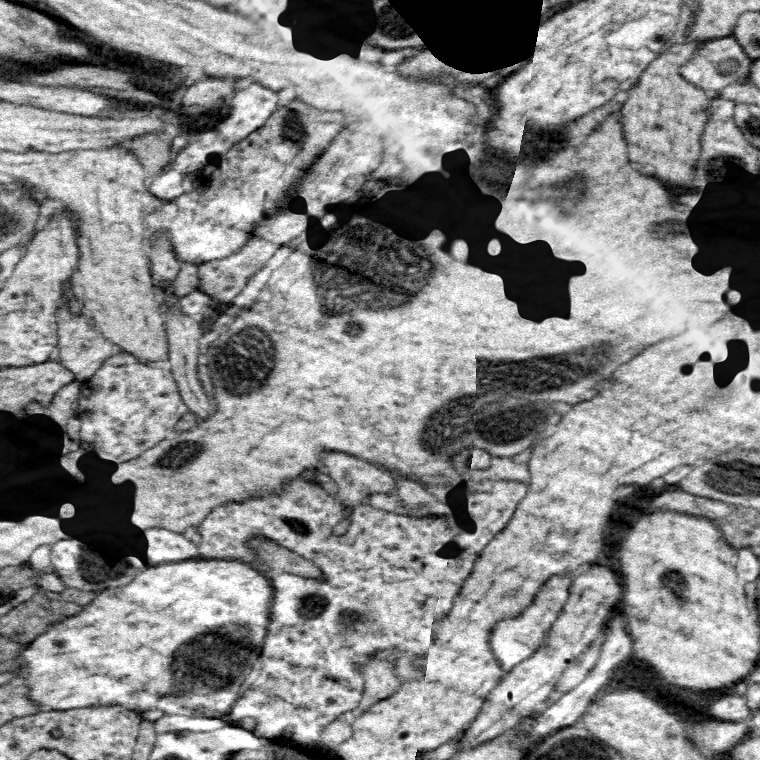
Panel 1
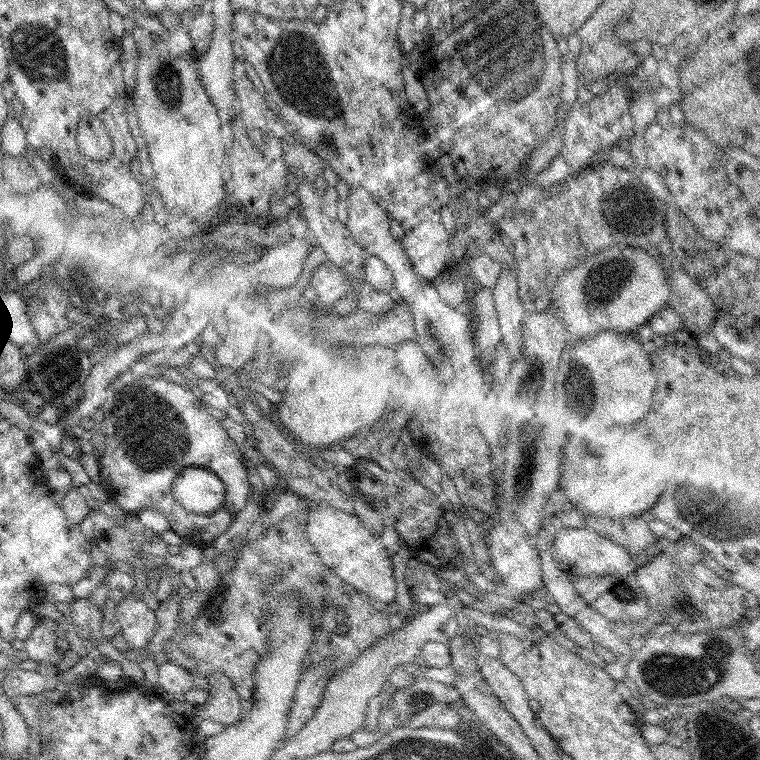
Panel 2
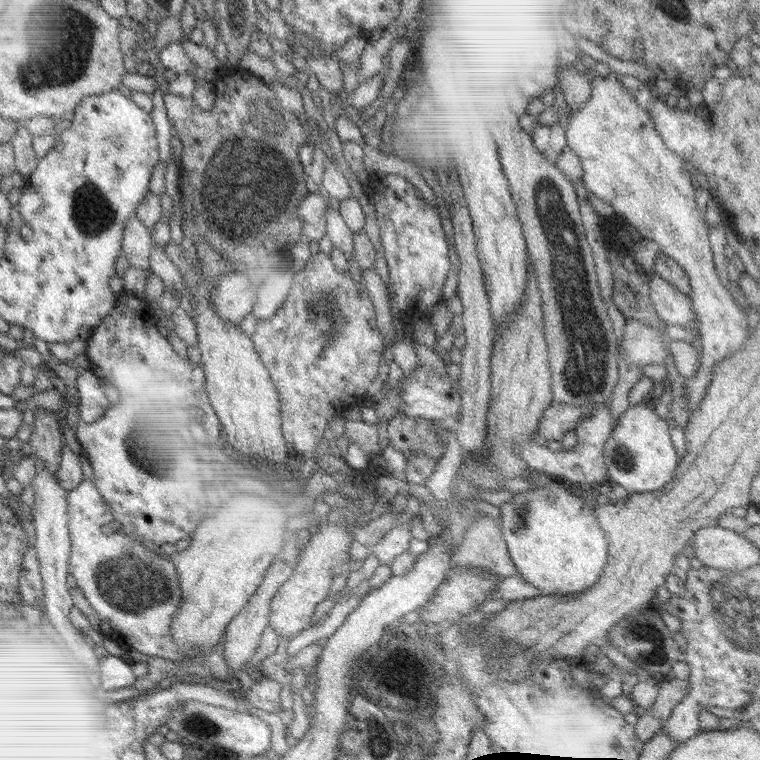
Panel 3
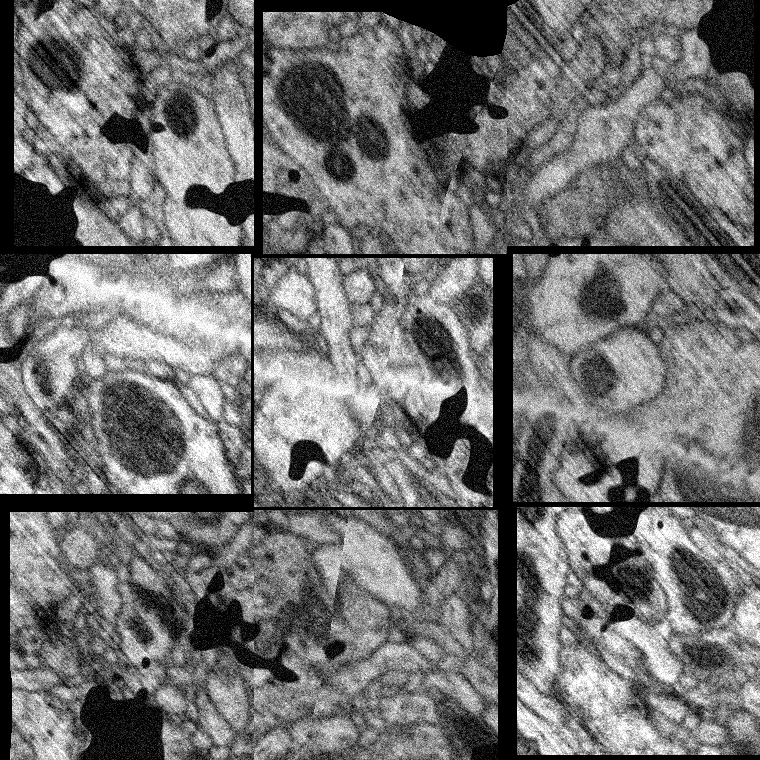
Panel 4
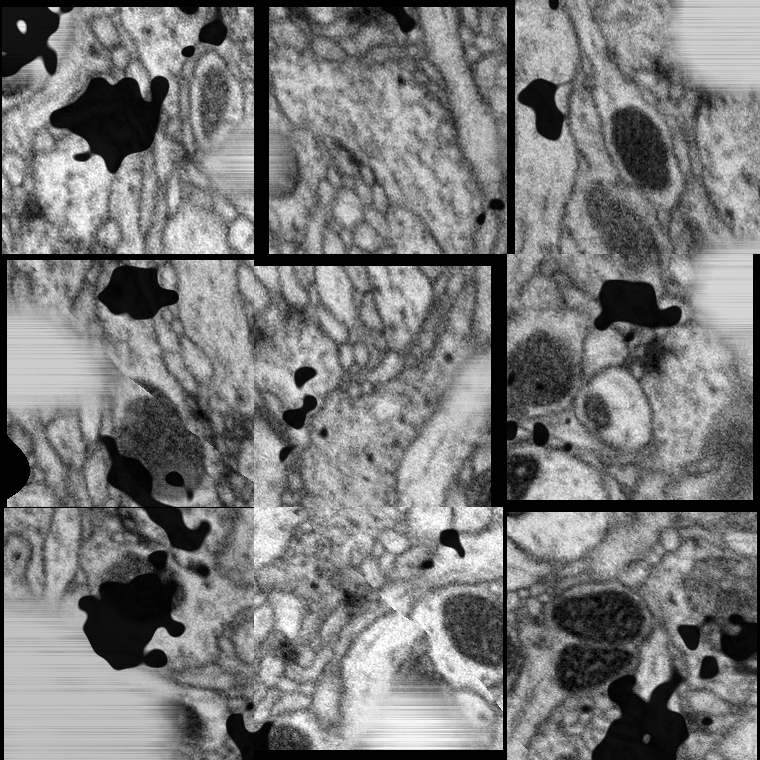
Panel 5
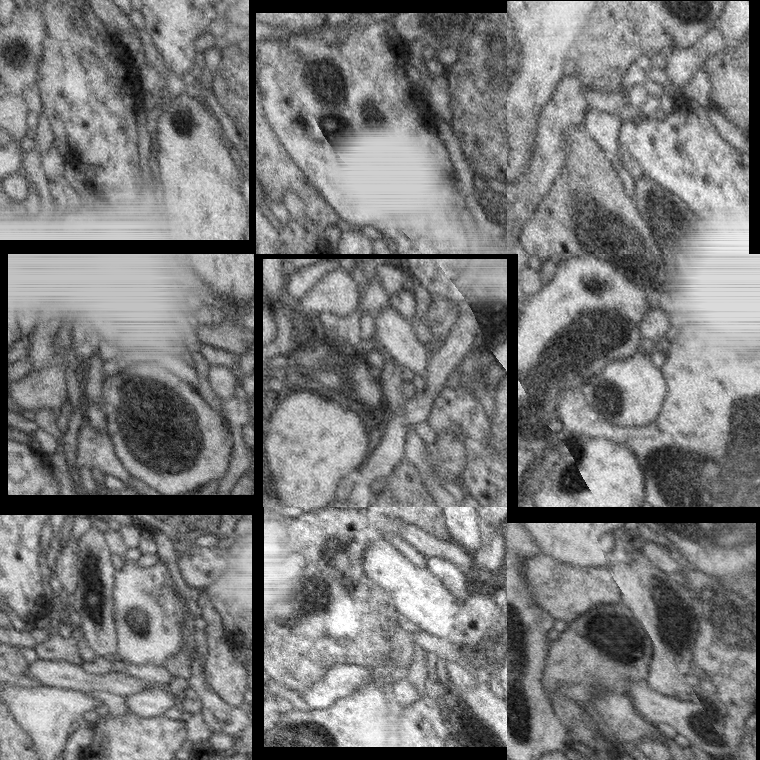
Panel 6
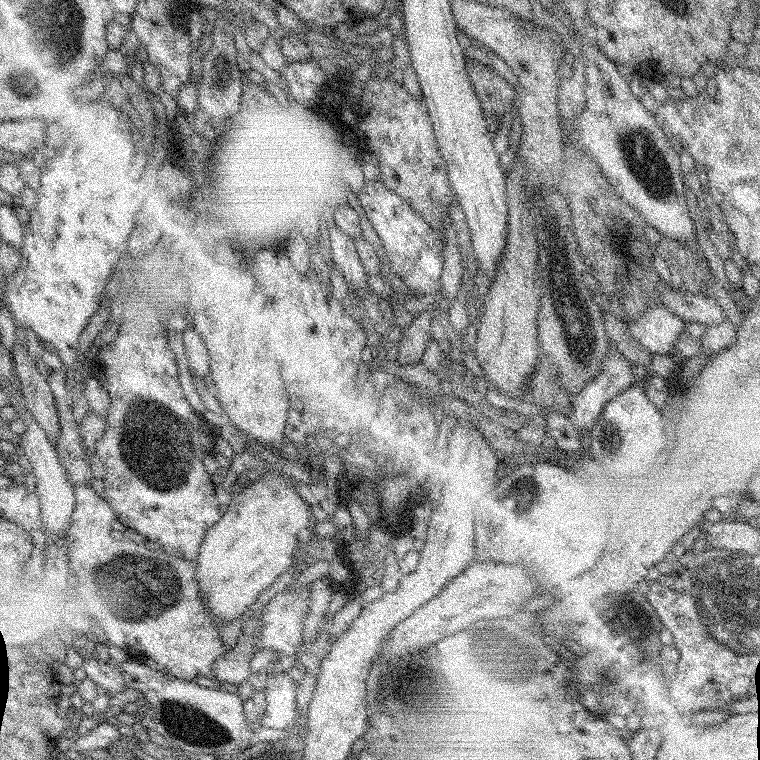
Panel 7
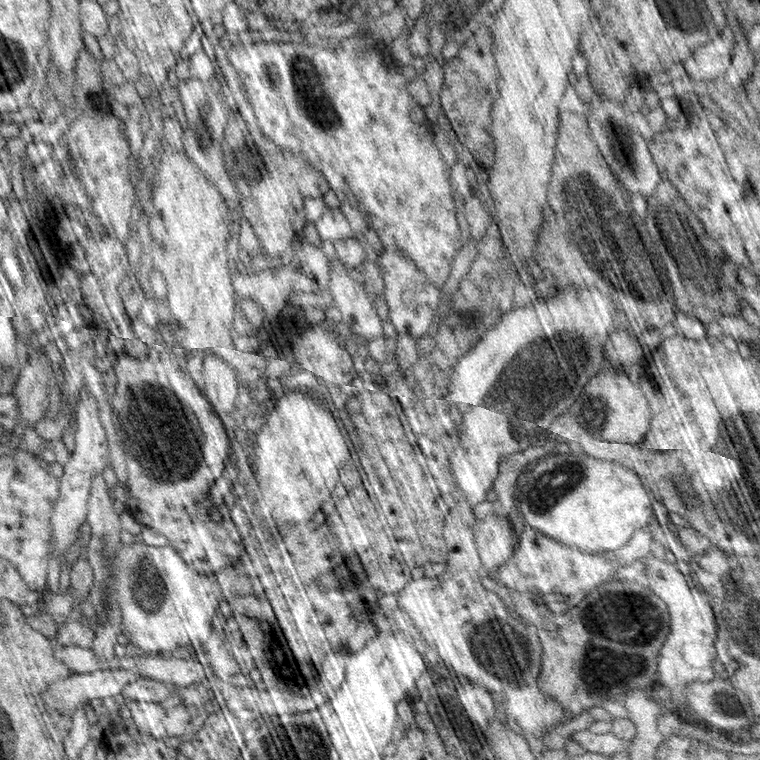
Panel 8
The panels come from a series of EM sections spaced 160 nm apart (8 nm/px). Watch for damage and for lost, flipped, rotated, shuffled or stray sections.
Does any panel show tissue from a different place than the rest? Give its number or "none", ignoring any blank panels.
1

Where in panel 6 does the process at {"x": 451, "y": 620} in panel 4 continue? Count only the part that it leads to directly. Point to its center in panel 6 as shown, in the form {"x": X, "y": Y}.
{"x": 456, "y": 582}

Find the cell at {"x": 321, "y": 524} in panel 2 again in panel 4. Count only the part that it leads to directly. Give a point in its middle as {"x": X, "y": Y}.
{"x": 373, "y": 562}

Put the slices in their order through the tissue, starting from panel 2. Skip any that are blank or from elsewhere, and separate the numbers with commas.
2, 4, 6, 8, 5, 7, 3

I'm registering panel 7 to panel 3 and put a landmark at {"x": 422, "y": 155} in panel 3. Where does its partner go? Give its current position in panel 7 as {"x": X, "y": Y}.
{"x": 415, "y": 148}

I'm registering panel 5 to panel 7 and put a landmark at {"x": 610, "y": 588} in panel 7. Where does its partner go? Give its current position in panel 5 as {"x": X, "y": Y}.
{"x": 607, "y": 590}

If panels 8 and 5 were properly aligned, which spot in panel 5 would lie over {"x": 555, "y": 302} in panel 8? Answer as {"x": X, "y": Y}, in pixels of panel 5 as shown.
{"x": 554, "y": 287}

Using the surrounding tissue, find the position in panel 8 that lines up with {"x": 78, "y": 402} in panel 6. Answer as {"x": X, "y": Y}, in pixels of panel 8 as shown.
{"x": 78, "y": 406}

